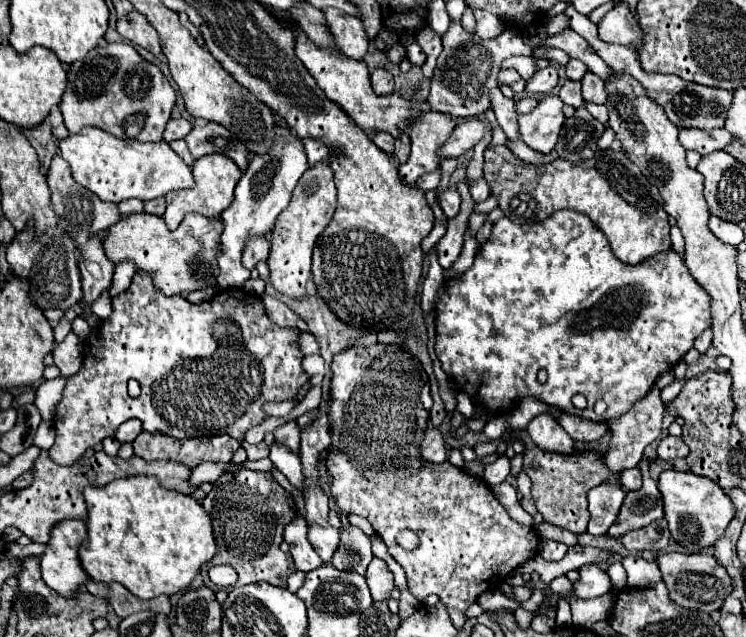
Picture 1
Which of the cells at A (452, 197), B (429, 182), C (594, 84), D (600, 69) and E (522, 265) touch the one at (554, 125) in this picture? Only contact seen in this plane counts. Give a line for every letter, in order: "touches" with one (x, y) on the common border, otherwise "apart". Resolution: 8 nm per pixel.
A: apart
B: apart
C: apart
D: apart
E: apart

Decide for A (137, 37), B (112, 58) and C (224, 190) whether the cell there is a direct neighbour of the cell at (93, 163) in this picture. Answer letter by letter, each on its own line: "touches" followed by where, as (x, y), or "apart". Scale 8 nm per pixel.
A: apart
B: touches (115, 135)
C: touches (184, 188)

